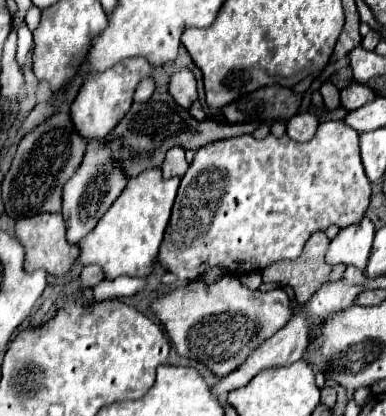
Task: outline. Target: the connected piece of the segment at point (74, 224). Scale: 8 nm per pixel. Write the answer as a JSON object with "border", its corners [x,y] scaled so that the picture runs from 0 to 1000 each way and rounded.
{"border":[[[308,334],[277,349],[267,339],[231,339],[215,397],[199,406],[194,425],[184,425],[184,435],[174,435],[174,445],[163,450],[163,526],[174,541],[174,579],[184,589],[199,589],[251,541],[267,512],[324,454],[329,425],[308,406],[303,377],[308,377]]]}

